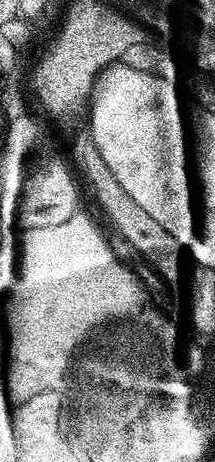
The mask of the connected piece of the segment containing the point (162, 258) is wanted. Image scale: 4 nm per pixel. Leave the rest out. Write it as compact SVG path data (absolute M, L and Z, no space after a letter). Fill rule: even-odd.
M91 140L85 141L79 150L85 155L79 164L108 220L120 236L159 272L167 286L177 282L177 278L181 278L181 266L188 261L178 242L161 224L156 223L147 212L143 211L143 208L139 208L130 197L126 196L126 192L120 187L119 180L112 175L111 168L107 167L106 161L103 160L103 156L100 156L98 148Z

